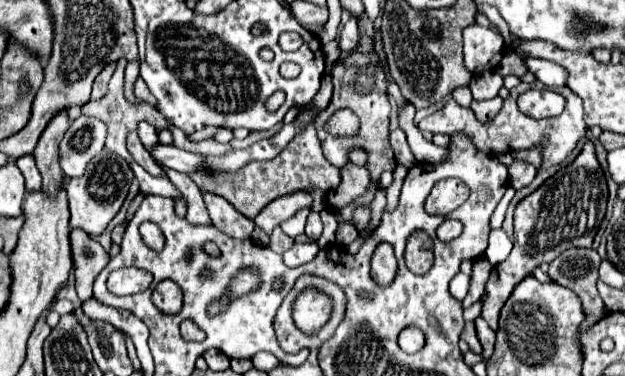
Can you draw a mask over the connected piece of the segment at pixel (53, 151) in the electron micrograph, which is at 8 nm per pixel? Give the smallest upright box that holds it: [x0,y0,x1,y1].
[33,109,71,193]

